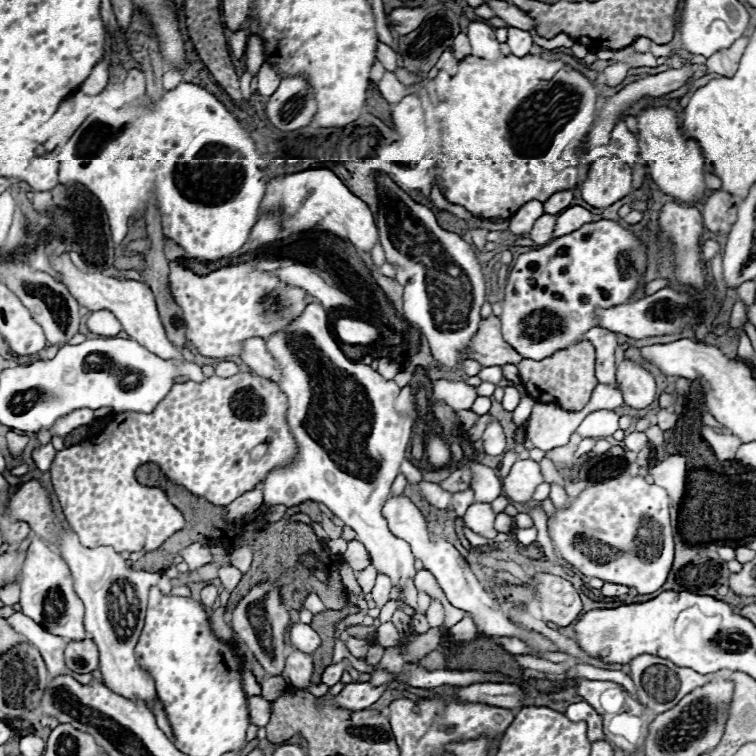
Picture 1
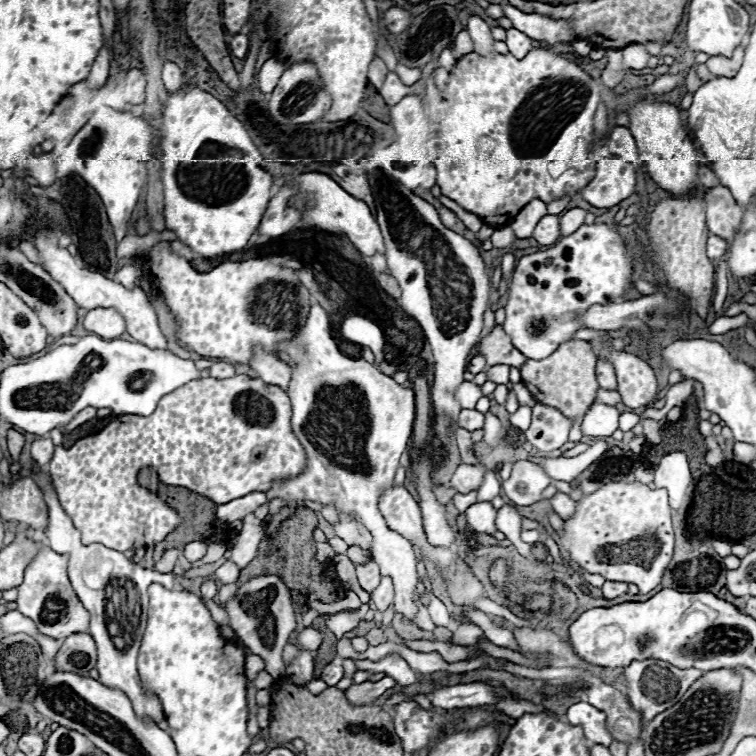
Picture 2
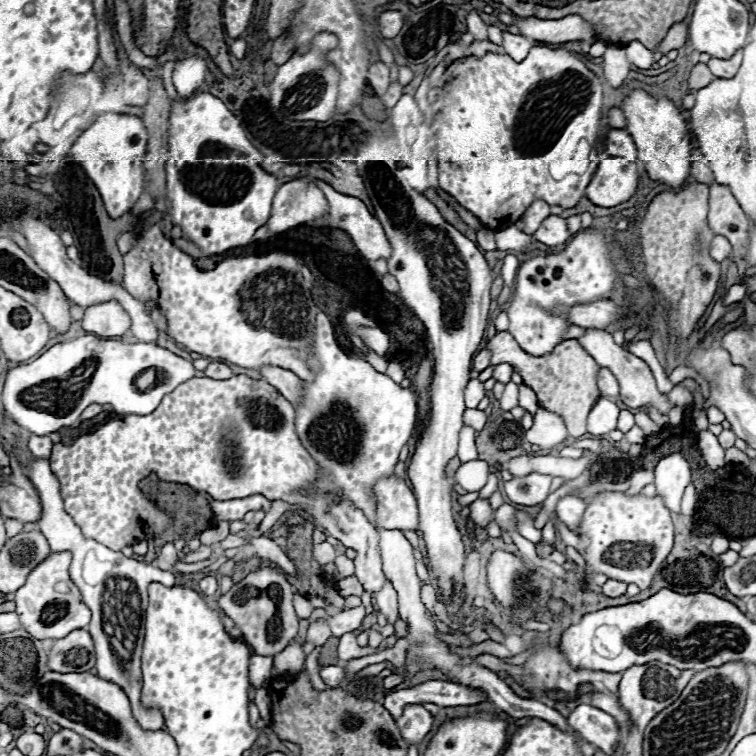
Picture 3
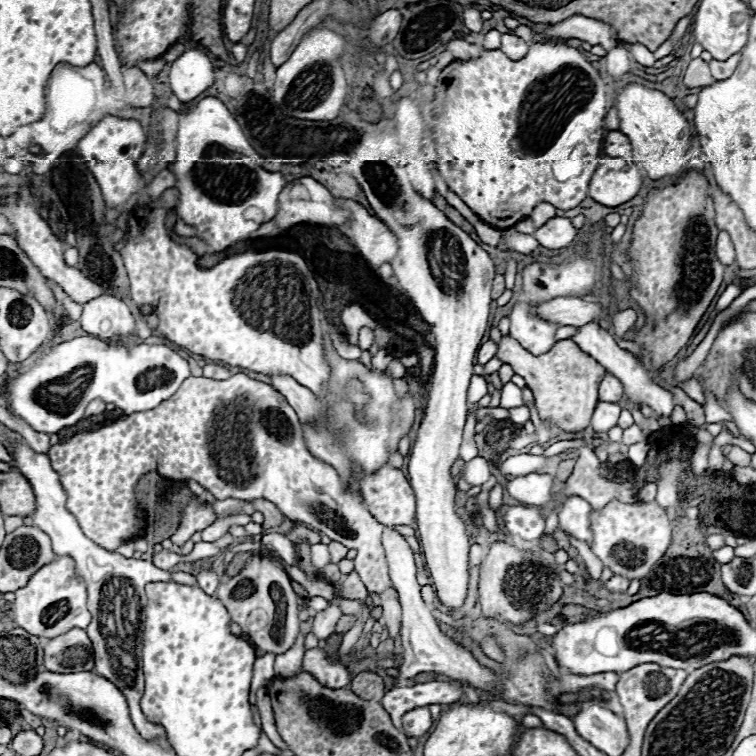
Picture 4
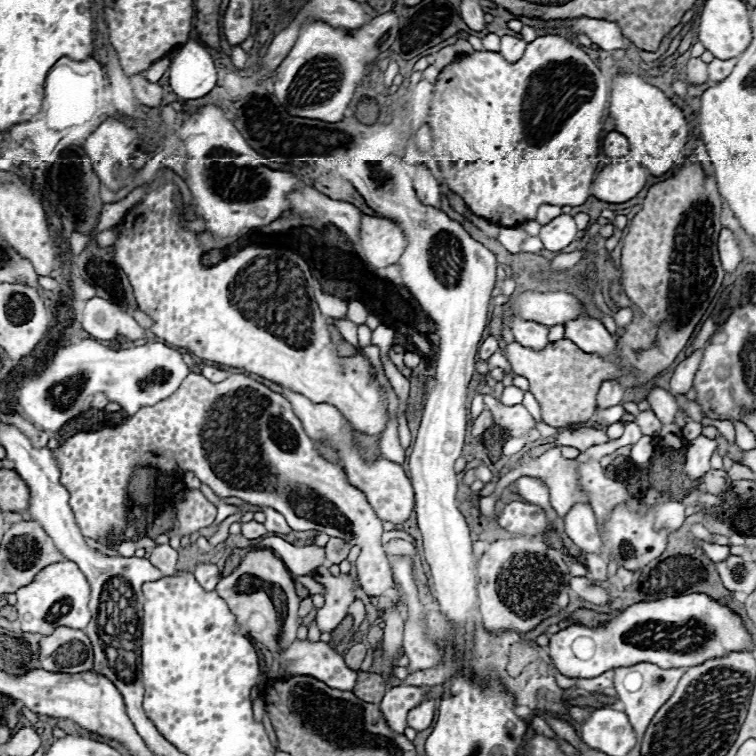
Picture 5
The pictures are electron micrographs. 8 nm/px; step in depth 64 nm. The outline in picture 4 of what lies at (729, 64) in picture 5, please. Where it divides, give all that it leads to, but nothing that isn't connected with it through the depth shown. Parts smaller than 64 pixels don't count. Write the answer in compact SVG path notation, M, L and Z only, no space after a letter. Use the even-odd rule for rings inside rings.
M734 54L730 56L728 60L710 60L710 70L712 70L712 76L716 80L726 80L734 74L736 66L738 66L738 60L740 60L740 54Z

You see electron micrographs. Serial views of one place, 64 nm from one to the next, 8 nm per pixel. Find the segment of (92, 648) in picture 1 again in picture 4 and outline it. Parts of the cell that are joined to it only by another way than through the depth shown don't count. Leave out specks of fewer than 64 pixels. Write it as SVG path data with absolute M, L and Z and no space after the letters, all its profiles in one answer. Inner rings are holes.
M72 628L70 632L52 638L44 648L44 666L50 672L82 672L94 668L92 644L84 630Z

